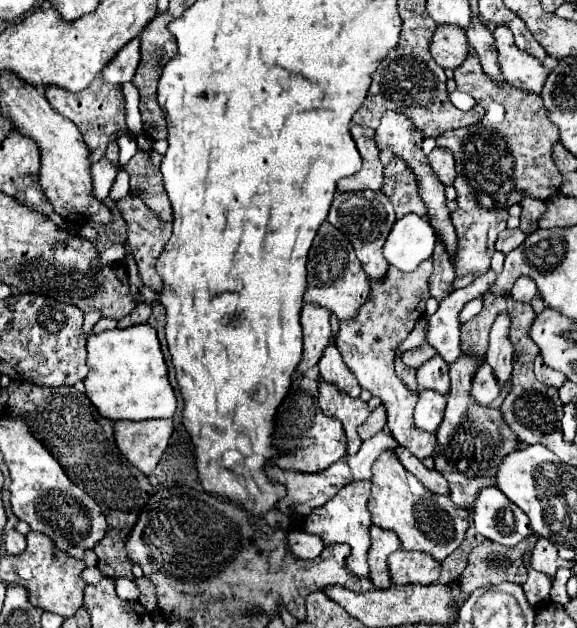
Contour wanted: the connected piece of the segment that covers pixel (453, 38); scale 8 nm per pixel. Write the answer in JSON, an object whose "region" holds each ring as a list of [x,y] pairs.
{"region":[[[452,24],[436,28],[430,42],[430,52],[436,64],[450,70],[460,68],[460,64],[468,58],[468,48],[470,46],[466,40],[466,32]]]}

